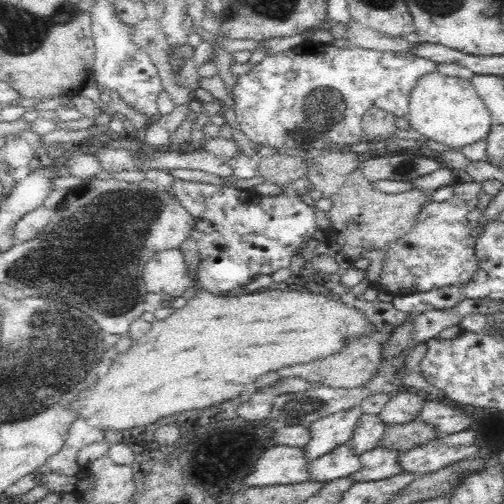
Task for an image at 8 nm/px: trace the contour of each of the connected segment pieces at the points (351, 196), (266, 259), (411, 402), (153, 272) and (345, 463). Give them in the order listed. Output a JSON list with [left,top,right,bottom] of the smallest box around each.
[[325,168,429,258],[172,177,316,295],[378,389,426,427],[143,249,193,297],[307,443,362,483]]

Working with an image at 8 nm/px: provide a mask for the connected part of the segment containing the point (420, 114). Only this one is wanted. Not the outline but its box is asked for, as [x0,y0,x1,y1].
[406,70,493,151]

